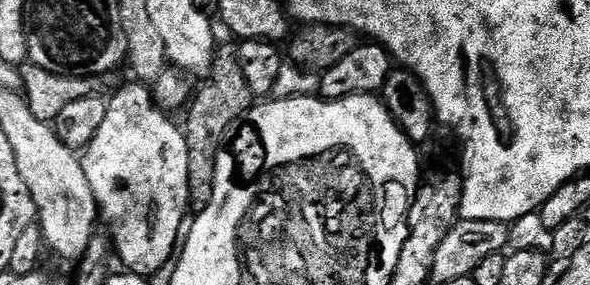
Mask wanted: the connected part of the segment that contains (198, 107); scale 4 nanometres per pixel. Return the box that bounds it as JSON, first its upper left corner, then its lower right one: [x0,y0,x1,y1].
[184,43,256,213]

